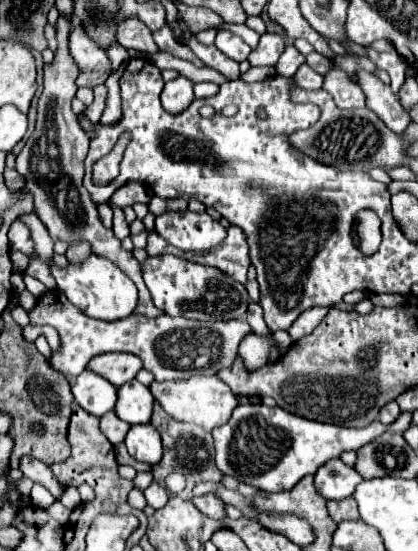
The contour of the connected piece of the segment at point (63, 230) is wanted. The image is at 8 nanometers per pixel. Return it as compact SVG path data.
M59 16L57 20L57 50L51 64L43 66L43 92L37 106L37 124L33 136L25 142L21 154L17 156L17 172L25 178L27 190L35 200L35 214L49 230L51 238L65 240L67 244L87 240L91 244L91 252L103 256L117 264L137 286L139 302L137 314L141 316L161 316L161 312L153 306L149 290L141 278L141 264L135 256L121 246L121 240L115 238L113 230L105 228L97 214L97 204L89 198L89 192L83 186L83 160L89 148L89 136L79 124L77 114L71 110L71 100L77 92L77 64L69 58L69 34L73 28L71 16Z

